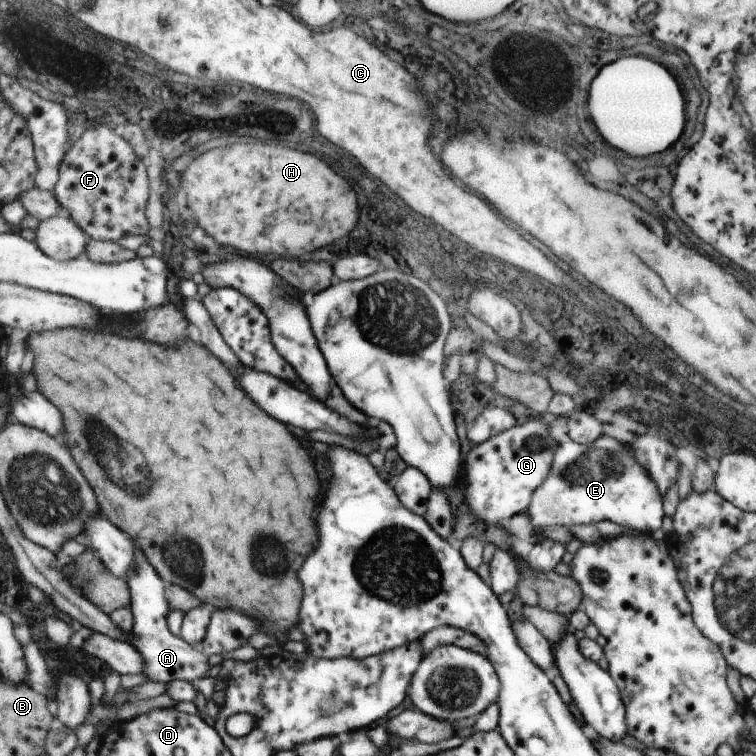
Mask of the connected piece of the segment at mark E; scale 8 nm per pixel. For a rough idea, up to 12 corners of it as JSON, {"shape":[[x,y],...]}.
{"shape":[[558,445],[526,513],[543,529],[602,520],[652,535],[661,488],[634,446]]}

